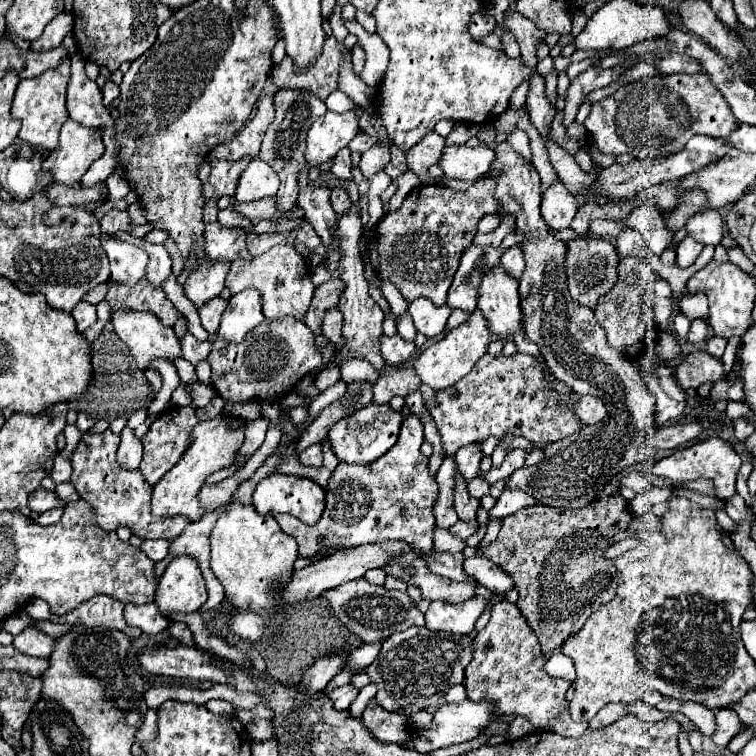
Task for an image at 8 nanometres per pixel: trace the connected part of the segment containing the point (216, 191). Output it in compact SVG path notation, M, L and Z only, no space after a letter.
M213 159L209 181L203 183L205 201L217 201L221 197L233 197L241 173L247 169L249 161L239 161L237 165L229 165L229 161Z

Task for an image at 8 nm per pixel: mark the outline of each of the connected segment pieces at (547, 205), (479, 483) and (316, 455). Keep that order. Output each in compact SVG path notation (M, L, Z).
M553 183L549 189L543 191L541 217L551 229L555 231L567 229L577 209L579 209L579 201L575 201L575 197L569 195L561 183Z
M479 475L479 477L475 477L473 481L467 483L467 489L469 489L469 493L471 493L475 499L481 499L483 495L489 493L489 483Z
M315 443L315 445L307 447L307 449L303 449L303 451L299 453L299 459L301 459L301 463L303 463L303 465L321 467L321 465L323 465L323 453L321 453L321 445L319 445L319 443Z

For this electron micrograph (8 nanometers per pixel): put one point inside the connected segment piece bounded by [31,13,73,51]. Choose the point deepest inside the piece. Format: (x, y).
(54, 32)

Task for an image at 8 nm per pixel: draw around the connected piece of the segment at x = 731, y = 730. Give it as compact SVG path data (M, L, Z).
M721 709L715 713L715 733L711 735L713 743L727 747L727 743L737 735L737 713L733 709Z

